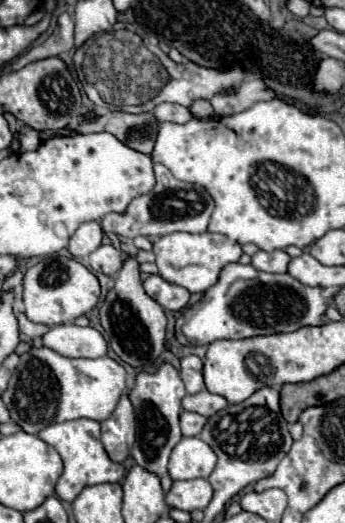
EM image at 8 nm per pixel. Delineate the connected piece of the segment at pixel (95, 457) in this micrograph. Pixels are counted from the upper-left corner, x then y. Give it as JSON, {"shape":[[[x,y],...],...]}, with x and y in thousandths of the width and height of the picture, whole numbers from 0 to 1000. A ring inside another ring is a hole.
{"shape":[[[217,801],[217,805],[188,805],[188,809],[154,809],[154,813],[130,816],[125,824],[113,824],[113,839],[125,839],[136,851],[159,855],[183,878],[188,901],[159,927],[159,943],[183,958],[206,962],[252,927],[339,924],[362,912],[362,893],[351,885],[328,885],[316,878],[316,870],[304,866],[281,805]]]}

